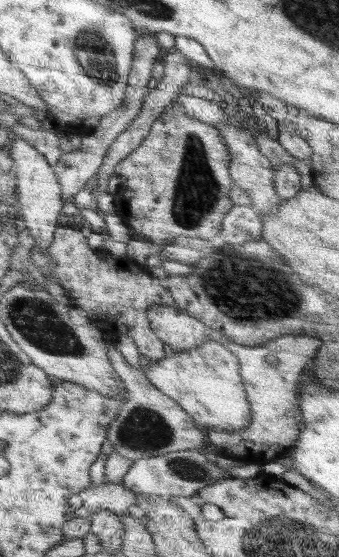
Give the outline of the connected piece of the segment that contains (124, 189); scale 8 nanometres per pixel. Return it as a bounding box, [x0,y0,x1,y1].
[114,103,235,246]

